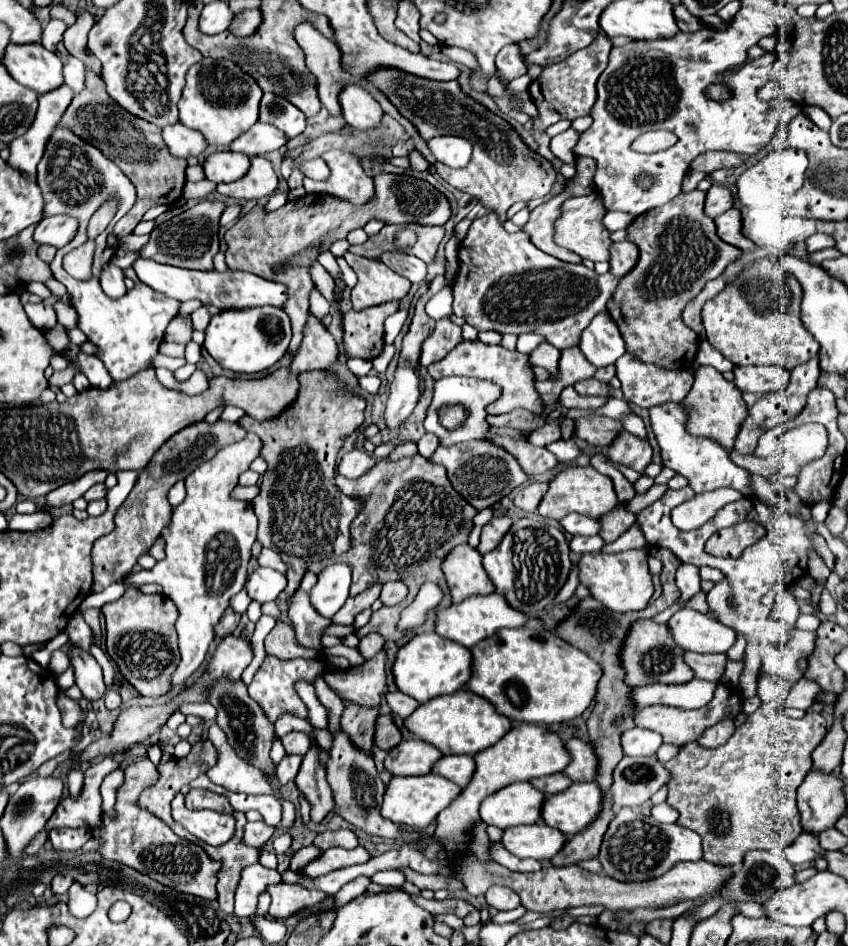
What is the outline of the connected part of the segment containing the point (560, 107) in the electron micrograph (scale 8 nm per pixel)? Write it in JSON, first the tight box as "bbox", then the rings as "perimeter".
{"bbox":[530,33,612,129],"perimeter":[[[600,33],[586,49],[572,53],[566,61],[544,67],[542,75],[530,85],[530,95],[538,107],[538,117],[534,123],[536,129],[546,129],[548,125],[560,119],[572,121],[576,117],[590,115],[590,109],[596,103],[596,81],[600,73],[606,69],[610,49],[612,49],[610,39],[604,33]]]}

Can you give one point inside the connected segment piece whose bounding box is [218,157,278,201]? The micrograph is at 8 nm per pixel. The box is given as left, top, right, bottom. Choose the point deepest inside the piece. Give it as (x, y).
(261, 180)

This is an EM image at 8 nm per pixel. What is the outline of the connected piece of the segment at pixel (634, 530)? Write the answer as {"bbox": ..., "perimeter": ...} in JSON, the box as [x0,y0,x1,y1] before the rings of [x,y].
{"bbox":[602,525,648,553],"perimeter":[[[634,525],[630,527],[620,539],[616,539],[610,545],[602,547],[602,553],[620,553],[620,551],[628,551],[628,549],[640,549],[640,547],[648,547],[644,535],[640,533],[640,527]]]}

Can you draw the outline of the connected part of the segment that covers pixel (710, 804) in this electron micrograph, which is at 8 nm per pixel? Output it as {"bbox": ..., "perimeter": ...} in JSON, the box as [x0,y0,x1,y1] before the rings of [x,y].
{"bbox":[666,671,826,867],"perimeter":[[[796,671],[794,677],[788,679],[788,681],[780,681],[778,677],[760,675],[760,679],[758,679],[758,697],[760,697],[762,705],[748,717],[748,721],[746,721],[744,725],[740,725],[740,727],[734,731],[734,735],[732,735],[724,745],[720,745],[720,747],[716,747],[716,749],[706,749],[706,747],[700,747],[696,741],[692,741],[692,743],[686,743],[686,745],[680,749],[680,753],[678,753],[674,759],[670,759],[670,761],[666,763],[666,769],[670,769],[670,773],[672,773],[672,781],[668,783],[668,799],[666,799],[666,803],[668,803],[672,809],[676,809],[676,811],[680,813],[680,817],[678,817],[678,821],[676,821],[678,825],[688,827],[688,829],[696,831],[698,835],[702,835],[702,841],[704,841],[704,859],[710,861],[710,863],[738,867],[738,865],[742,863],[742,859],[744,859],[744,855],[746,855],[748,849],[768,849],[768,851],[784,849],[784,847],[788,847],[790,843],[794,843],[794,839],[802,833],[800,813],[798,813],[798,807],[796,807],[796,789],[798,789],[798,785],[804,781],[806,773],[812,769],[812,757],[810,757],[810,755],[812,755],[812,751],[818,747],[818,743],[820,743],[820,741],[824,739],[824,735],[826,735],[826,719],[824,719],[820,713],[814,713],[814,711],[808,711],[806,717],[802,717],[802,719],[790,719],[790,717],[786,717],[786,715],[782,713],[780,707],[784,705],[784,699],[786,699],[788,691],[792,689],[792,685],[794,685],[800,677],[802,677],[802,675],[800,675],[798,671]]]}

